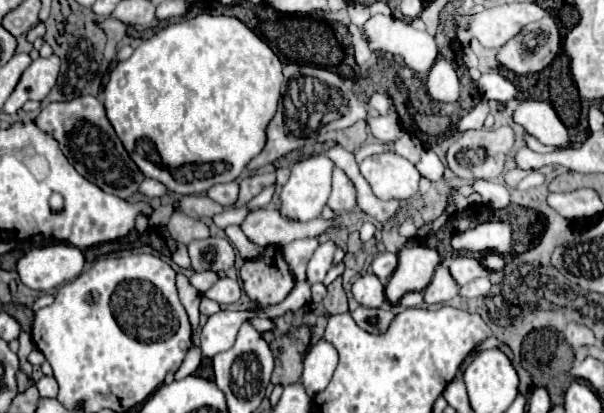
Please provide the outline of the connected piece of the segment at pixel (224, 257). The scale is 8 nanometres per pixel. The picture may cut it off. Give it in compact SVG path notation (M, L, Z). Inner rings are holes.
M204 238L204 240L194 240L188 244L192 268L196 272L202 270L214 270L222 272L234 266L234 248L226 238Z

